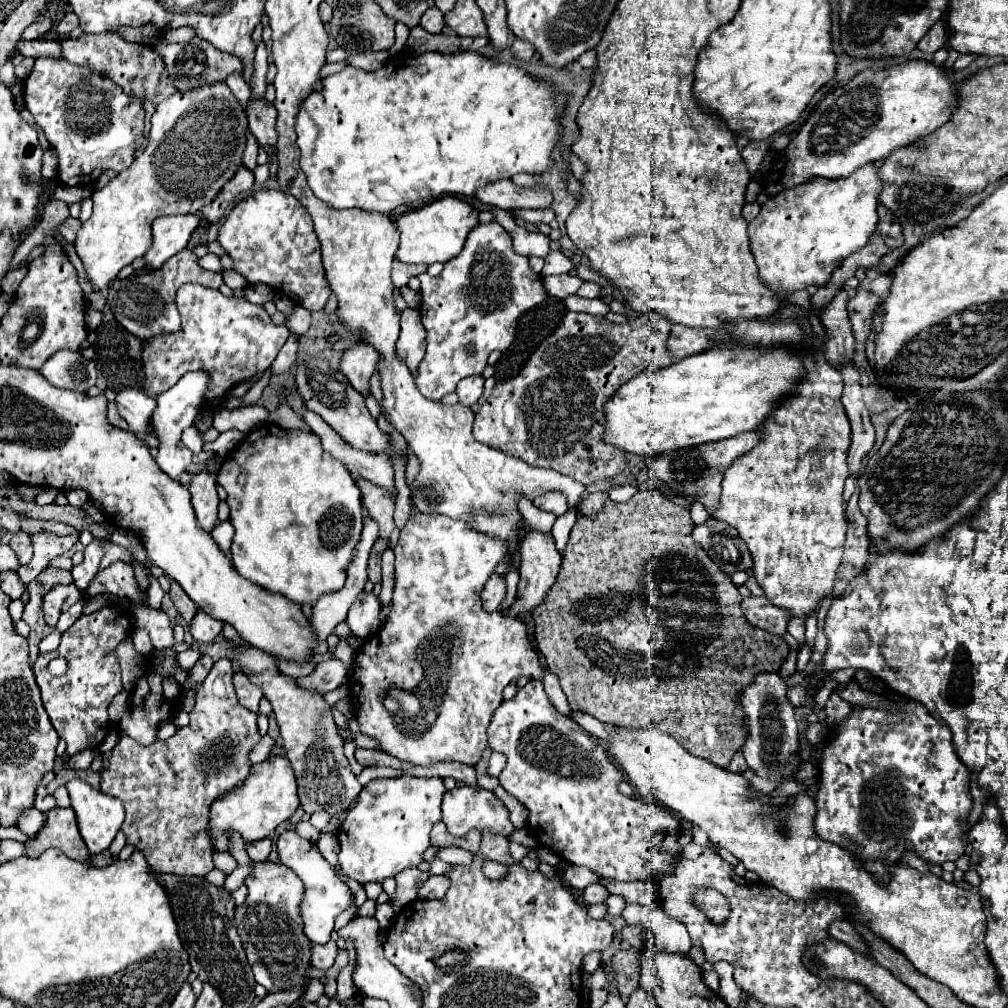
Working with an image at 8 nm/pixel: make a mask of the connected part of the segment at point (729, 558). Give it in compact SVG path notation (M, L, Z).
M709 518L705 524L695 526L693 540L711 556L723 572L733 574L737 570L747 570L751 564L741 564L741 550L737 544L741 542L735 528L727 526L725 522L719 522L715 518Z

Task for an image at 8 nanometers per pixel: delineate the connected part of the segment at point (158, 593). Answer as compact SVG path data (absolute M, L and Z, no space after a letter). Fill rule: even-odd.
M139 562L139 563L144 566L145 571L148 574L149 581L151 583L150 587L147 591L147 594L148 594L147 602L151 608L153 608L155 610L159 610L161 607L162 598L164 596L164 591L160 587L160 584L158 583L157 578L155 578L151 574L150 569L143 563L141 563L141 562Z

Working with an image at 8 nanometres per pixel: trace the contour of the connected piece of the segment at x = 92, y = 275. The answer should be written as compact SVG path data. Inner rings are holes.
M225 80L191 88L187 92L175 92L157 106L151 116L151 132L145 150L141 156L135 156L133 164L119 172L105 188L93 192L93 214L87 222L83 222L73 244L95 290L105 290L123 266L141 258L151 248L151 224L155 218L171 214L197 214L203 206L215 200L215 196L243 164L247 128L247 110L235 98Z

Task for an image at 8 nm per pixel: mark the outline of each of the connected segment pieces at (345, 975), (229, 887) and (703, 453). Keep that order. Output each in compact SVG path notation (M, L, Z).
M343 968L343 972L339 974L339 980L337 980L337 994L335 994L335 1002L345 1002L349 998L353 998L357 994L357 988L353 984L353 978L351 978L351 968Z
M255 862L251 864L251 866L237 866L227 878L225 878L225 884L223 884L223 892L233 892L233 890L237 890L243 882L245 882L245 878L251 874L251 870L255 868Z
M747 432L747 434L739 434L733 438L719 440L719 442L699 444L695 448L679 448L675 452L657 456L651 462L651 470L673 492L685 496L691 502L699 500L709 514L715 514L717 506L719 506L719 492L721 492L719 486L723 480L723 472L731 466L731 462L735 462L739 456L743 456L745 452L755 448L755 444L759 444L759 442L761 442L761 432Z

